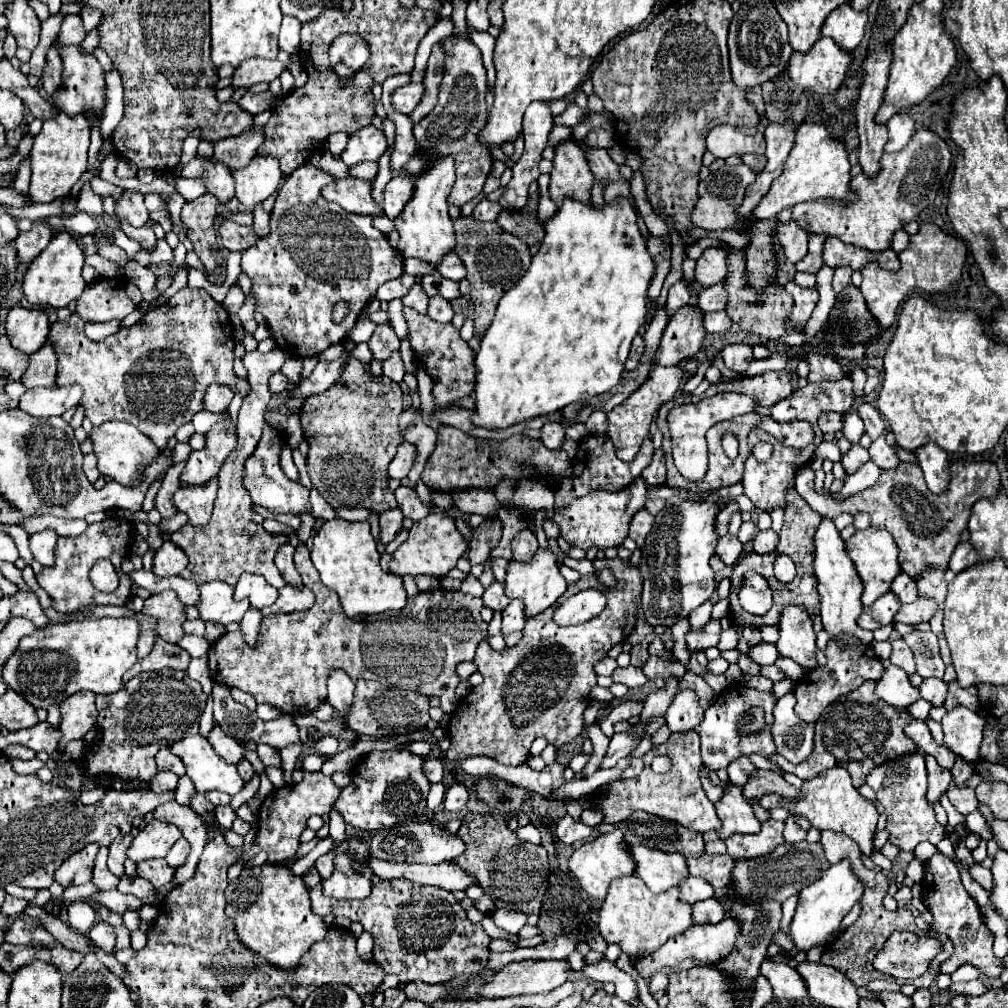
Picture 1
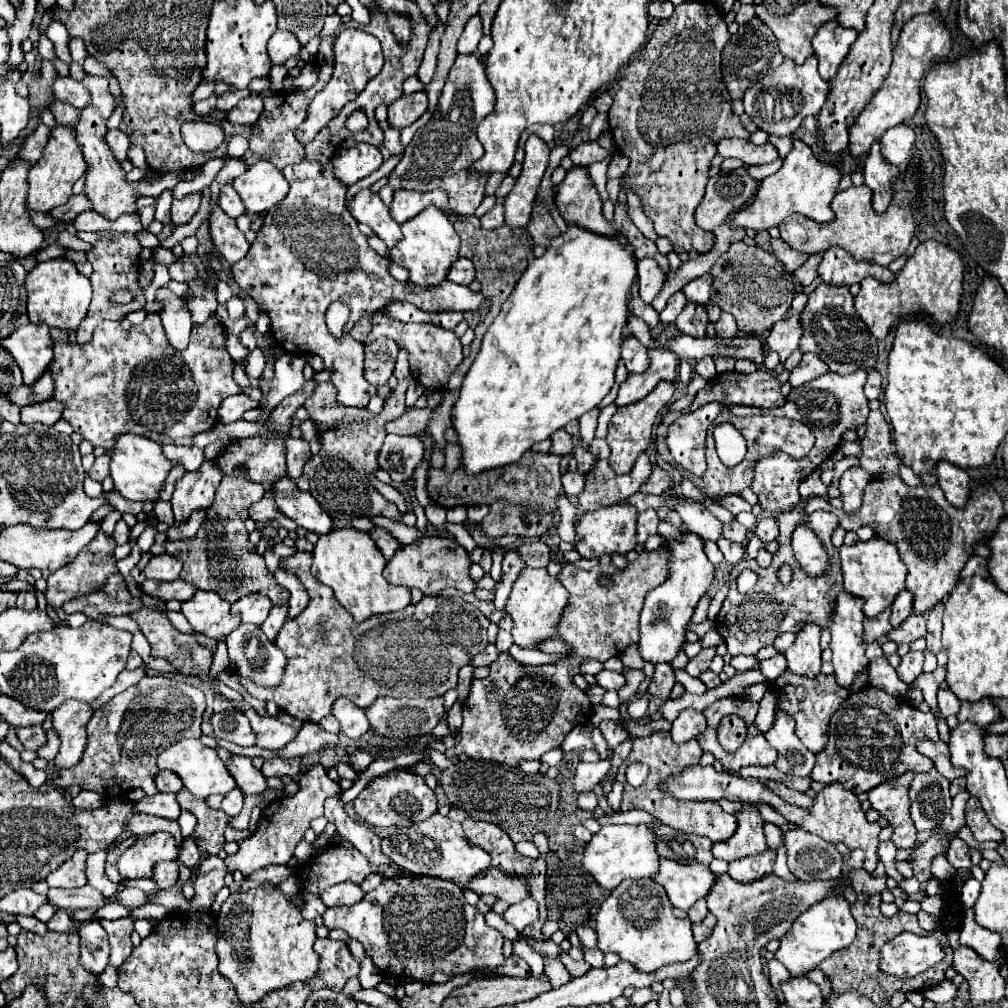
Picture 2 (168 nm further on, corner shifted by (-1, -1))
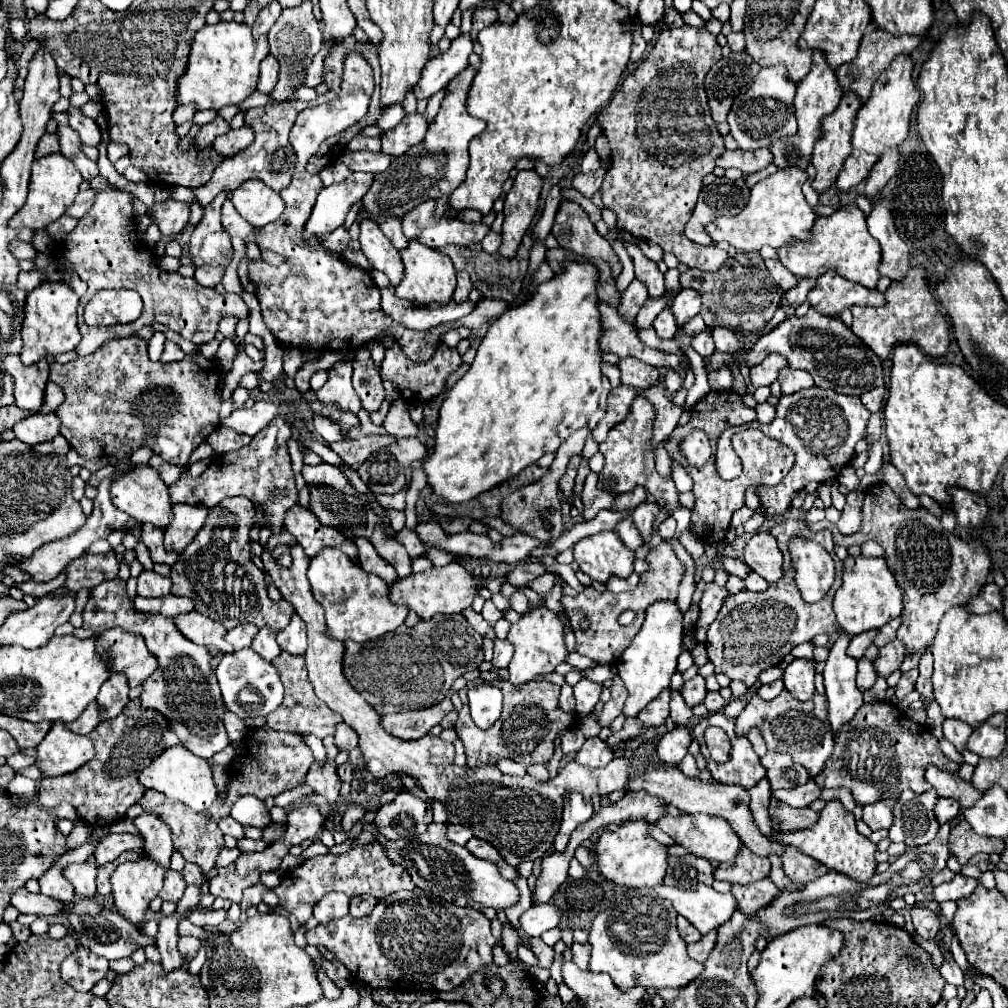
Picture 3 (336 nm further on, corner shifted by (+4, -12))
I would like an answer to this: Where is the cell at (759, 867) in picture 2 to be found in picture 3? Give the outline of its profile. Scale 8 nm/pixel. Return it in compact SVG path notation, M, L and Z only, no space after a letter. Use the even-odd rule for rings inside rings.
M765 877L765 881L757 881L753 885L733 885L731 893L737 899L739 909L745 915L753 915L761 907L769 905L773 897L779 893L779 889L769 877Z

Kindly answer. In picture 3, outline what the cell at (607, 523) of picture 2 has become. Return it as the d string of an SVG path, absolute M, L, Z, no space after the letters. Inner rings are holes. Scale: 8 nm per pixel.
M603 531L577 541L573 553L579 569L601 583L611 575L629 577L633 573L635 555L625 547L615 531Z

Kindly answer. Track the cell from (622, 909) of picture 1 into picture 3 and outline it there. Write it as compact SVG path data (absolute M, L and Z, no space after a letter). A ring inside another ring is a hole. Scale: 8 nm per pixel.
M629 889L621 893L605 911L601 911L589 931L591 971L605 971L621 989L643 987L683 987L693 981L703 965L693 961L675 927L677 913L667 899L661 899L653 889Z

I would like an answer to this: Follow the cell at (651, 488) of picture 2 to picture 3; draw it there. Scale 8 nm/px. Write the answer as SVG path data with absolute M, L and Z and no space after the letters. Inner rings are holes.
M643 501L643 503L631 513L631 517L633 517L633 521L635 521L635 525L637 525L637 529L641 531L641 535L643 535L645 541L647 541L649 535L651 535L651 529L653 529L653 523L655 523L657 515L659 515L659 505L653 503L653 501Z

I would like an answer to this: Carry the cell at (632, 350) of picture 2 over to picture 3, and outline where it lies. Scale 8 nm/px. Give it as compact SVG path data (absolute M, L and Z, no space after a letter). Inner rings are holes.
M625 357L619 361L621 383L631 385L635 389L647 389L659 381L659 369L645 365L633 357Z

